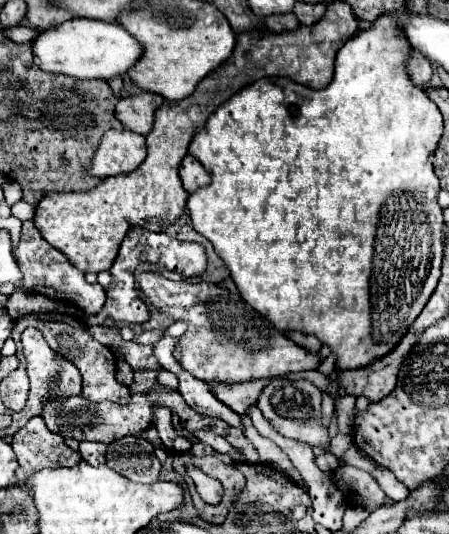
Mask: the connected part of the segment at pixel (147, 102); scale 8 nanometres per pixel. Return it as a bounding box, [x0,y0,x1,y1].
[116,93,164,135]

